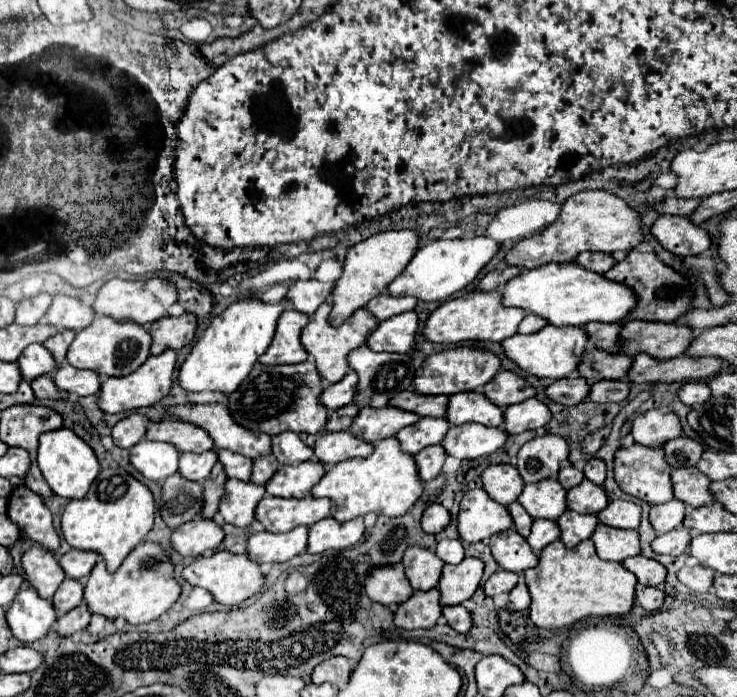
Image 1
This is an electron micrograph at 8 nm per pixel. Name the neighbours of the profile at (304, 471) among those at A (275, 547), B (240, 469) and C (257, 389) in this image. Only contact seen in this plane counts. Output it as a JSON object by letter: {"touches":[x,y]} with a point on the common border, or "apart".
{"A":"apart","B":"apart","C":"apart"}

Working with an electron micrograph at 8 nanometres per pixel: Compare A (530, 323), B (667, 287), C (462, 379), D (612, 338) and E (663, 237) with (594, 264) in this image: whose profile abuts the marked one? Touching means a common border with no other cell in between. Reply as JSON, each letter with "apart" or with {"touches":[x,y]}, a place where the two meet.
{"A":"apart","B":{"touches":[610,268]},"C":"apart","D":"apart","E":"apart"}

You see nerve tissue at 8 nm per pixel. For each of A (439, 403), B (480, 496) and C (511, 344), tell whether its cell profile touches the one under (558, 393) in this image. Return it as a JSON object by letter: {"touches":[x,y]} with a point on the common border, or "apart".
{"A":"apart","B":"apart","C":{"touches":[566,377]}}

